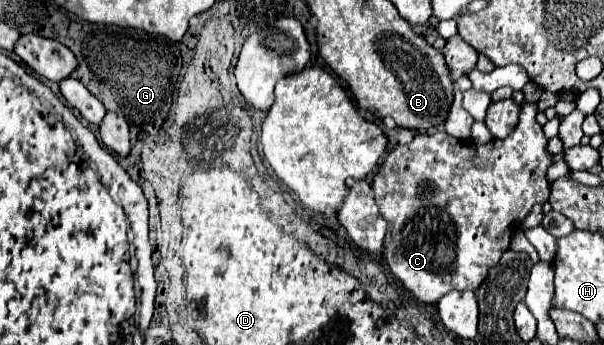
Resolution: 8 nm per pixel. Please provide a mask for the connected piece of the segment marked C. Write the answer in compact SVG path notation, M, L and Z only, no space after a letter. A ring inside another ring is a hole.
M522 103L520 109L520 117L518 117L518 125L516 129L506 137L506 139L492 139L486 145L474 145L474 143L466 143L466 141L458 141L456 137L450 137L444 131L438 131L434 135L416 135L410 143L406 145L396 145L388 157L382 161L382 165L378 167L376 175L372 177L372 189L374 189L374 197L376 203L382 211L382 217L388 223L388 231L386 231L386 249L384 249L384 259L390 267L390 271L394 273L394 277L420 301L420 303L436 303L442 295L446 295L448 291L454 289L470 289L476 291L478 285L486 279L488 269L498 265L500 255L510 247L510 233L514 233L516 227L522 225L524 217L528 215L528 211L532 209L534 203L546 203L550 197L550 183L546 181L546 169L552 165L552 157L546 153L546 143L548 139L544 137L542 127L536 121L536 107L534 103Z

